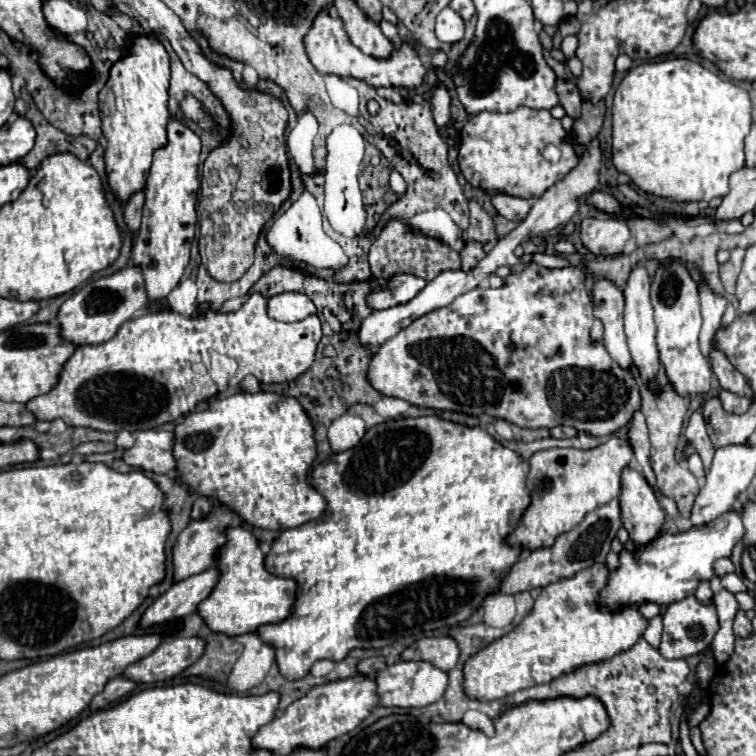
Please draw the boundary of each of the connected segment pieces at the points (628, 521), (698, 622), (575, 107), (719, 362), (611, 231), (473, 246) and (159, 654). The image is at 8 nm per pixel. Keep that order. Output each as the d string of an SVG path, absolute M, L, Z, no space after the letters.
M626 468L626 472L622 474L620 506L622 506L624 528L638 550L646 548L662 534L662 524L666 514L660 508L644 476L638 474L636 470Z
M688 596L686 600L674 602L668 606L664 614L664 630L662 630L662 642L660 642L660 654L666 658L688 658L694 654L700 654L706 650L714 638L714 632L718 630L718 618L714 604L698 604L694 596Z
M556 78L556 94L560 100L560 106L566 110L568 116L578 118L580 116L580 90L572 80L564 80L564 78Z
M712 340L712 348L710 348L710 364L712 364L712 370L722 388L726 388L730 392L738 392L740 396L748 396L754 400L752 388L746 384L742 372L728 360L728 356L722 350L716 348L714 340Z
M586 218L580 224L580 238L590 252L614 256L624 250L630 230L620 218Z
M466 242L464 248L460 250L462 268L474 268L474 264L478 260L482 260L482 256L486 256L486 252L482 250L482 244L480 242Z
M168 636L150 656L130 664L124 676L144 684L164 682L192 666L204 654L204 650L206 642L198 636Z

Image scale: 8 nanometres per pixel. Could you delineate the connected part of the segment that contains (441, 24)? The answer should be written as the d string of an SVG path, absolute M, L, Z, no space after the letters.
M446 6L436 18L436 36L448 44L454 44L464 36L464 20L450 6Z

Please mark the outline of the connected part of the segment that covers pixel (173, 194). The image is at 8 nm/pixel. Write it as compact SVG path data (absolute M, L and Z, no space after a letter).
M170 118L166 126L166 146L154 152L150 176L146 182L144 218L138 230L132 264L142 268L146 292L150 300L164 300L174 290L190 260L190 244L196 226L196 200L198 200L198 164L200 164L200 136L184 122Z

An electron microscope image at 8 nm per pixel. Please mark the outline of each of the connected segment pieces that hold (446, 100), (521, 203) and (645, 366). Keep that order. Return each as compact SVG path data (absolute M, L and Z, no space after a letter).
M438 82L436 86L436 92L432 96L432 116L434 116L434 122L438 124L438 128L448 128L452 126L450 124L450 92L446 88L444 82Z
M492 192L490 200L494 204L494 208L498 210L498 214L502 214L508 220L516 220L522 222L530 210L528 200L526 198L518 198L518 196L510 196L504 192Z
M636 264L628 276L628 282L624 286L624 298L626 298L626 308L624 308L624 330L632 354L632 362L642 368L642 376L650 380L654 376L654 368L660 368L658 360L658 348L656 348L656 326L654 326L654 314L652 314L652 304L650 304L650 276L642 264Z

